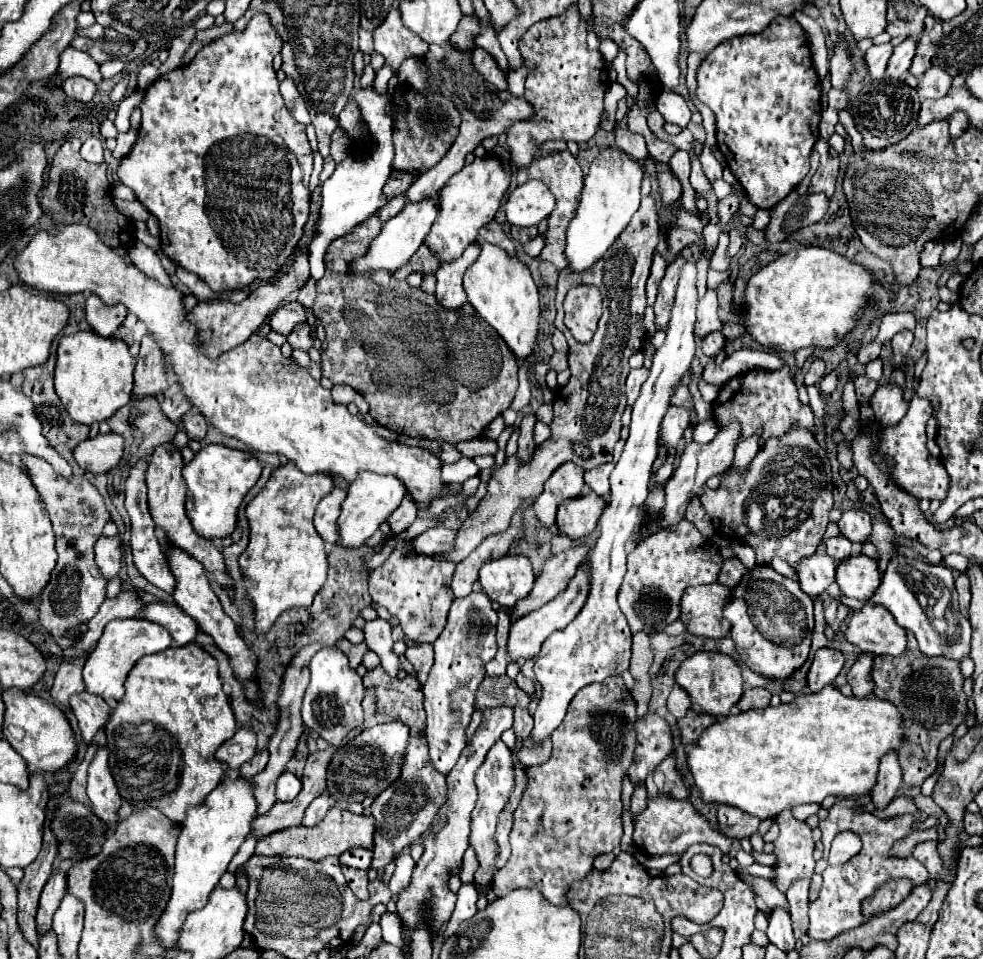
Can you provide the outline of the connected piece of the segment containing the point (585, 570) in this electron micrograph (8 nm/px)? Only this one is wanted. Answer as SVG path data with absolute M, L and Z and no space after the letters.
M583 562L579 568L577 568L577 574L573 576L573 580L569 582L569 586L557 594L551 602L547 602L543 608L531 612L529 616L523 616L521 620L513 622L511 624L511 630L509 630L509 642L507 642L507 652L509 652L509 660L513 662L519 662L523 658L533 658L537 656L541 644L555 632L555 630L561 630L565 628L583 608L585 600L587 600L587 594L589 594L589 584L591 584L591 566L589 562Z

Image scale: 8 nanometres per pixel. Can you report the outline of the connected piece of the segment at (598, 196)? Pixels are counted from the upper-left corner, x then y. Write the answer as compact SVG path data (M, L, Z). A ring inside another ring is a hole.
M605 148L593 160L589 174L585 176L583 194L579 208L567 226L567 270L573 274L583 274L593 268L601 256L613 246L617 236L627 228L631 216L639 208L639 188L643 180L643 168L637 160L625 156L625 152L615 148Z

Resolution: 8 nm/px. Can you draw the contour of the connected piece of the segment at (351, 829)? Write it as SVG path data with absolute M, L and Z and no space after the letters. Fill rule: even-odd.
M331 808L327 812L327 816L313 828L307 826L297 826L297 828L285 828L281 832L273 832L265 838L261 838L257 842L257 854L261 856L303 856L309 860L321 860L325 856L339 856L349 848L355 846L363 846L363 848L371 848L373 846L373 837L375 833L375 819L373 816L357 816L351 814L349 810L341 810L341 808Z

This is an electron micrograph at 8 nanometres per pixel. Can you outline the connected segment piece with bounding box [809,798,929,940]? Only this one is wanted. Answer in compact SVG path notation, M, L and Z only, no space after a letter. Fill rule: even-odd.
M839 798L829 808L829 816L819 822L819 828L821 828L822 832L821 841L824 846L823 859L828 859L831 840L839 832L845 832L845 830L855 832L861 838L863 848L849 862L845 862L841 866L827 866L825 868L821 894L819 894L819 898L815 902L809 904L809 920L811 920L809 938L831 940L837 934L863 924L863 920L861 920L861 902L871 898L889 880L907 878L907 880L911 880L913 886L921 886L929 878L929 872L913 856L897 858L897 856L891 854L893 846L897 842L905 840L913 832L911 828L913 828L915 818L911 814L901 814L901 816L883 820L883 818L873 816L867 810L857 812L857 808L859 808L859 802L855 798Z

